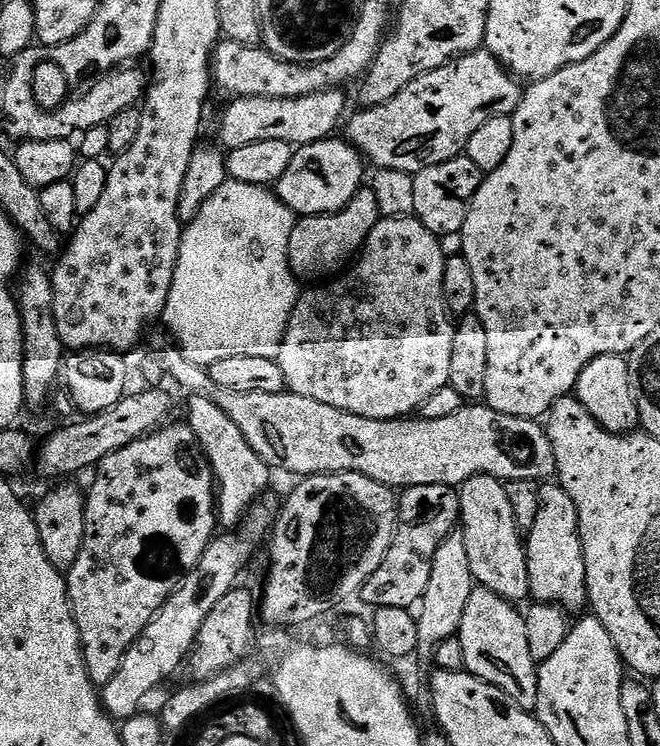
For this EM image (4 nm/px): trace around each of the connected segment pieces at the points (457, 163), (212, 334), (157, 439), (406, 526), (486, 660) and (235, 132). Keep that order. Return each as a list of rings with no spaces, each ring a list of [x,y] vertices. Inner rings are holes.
[[[461,154],[446,162],[438,162],[438,166],[426,166],[426,170],[413,175],[414,208],[416,219],[426,226],[435,236],[447,238],[463,233],[464,223],[468,217],[468,205],[474,194],[484,181],[485,173],[470,162],[467,154]]]
[[[229,178],[183,229],[174,282],[162,320],[168,323],[177,340],[173,341],[190,362],[210,366],[235,356],[275,357],[298,295],[298,281],[288,265],[290,234],[297,219],[275,191]]]
[[[169,423],[163,428],[157,428],[148,436],[143,436],[140,440],[130,442],[130,446],[122,446],[114,454],[110,454],[103,462],[97,464],[94,469],[96,481],[92,484],[92,489],[87,489],[84,501],[84,513],[86,514],[86,530],[82,538],[82,550],[74,562],[74,566],[66,573],[66,583],[68,586],[68,603],[72,606],[72,617],[76,623],[76,629],[80,635],[80,650],[84,653],[84,665],[88,671],[88,677],[92,683],[102,686],[118,674],[118,666],[122,666],[122,658],[126,650],[146,630],[146,626],[158,614],[158,610],[168,601],[174,589],[180,585],[184,575],[202,558],[206,546],[217,535],[218,529],[218,505],[216,503],[216,492],[214,491],[214,477],[212,468],[208,464],[207,458],[200,450],[200,445],[196,443],[196,436],[187,423]]]
[[[446,484],[434,486],[414,486],[403,489],[398,500],[400,509],[399,527],[397,527],[390,550],[382,558],[382,566],[370,574],[370,578],[360,588],[359,599],[369,604],[369,609],[398,606],[415,609],[430,586],[430,570],[438,546],[448,537],[448,533],[457,527],[460,519],[460,497],[455,487]]]
[[[473,587],[466,614],[462,614],[459,630],[464,655],[464,668],[487,684],[498,686],[518,706],[535,709],[538,698],[538,661],[530,654],[530,641],[526,638],[526,622],[515,603],[503,600],[488,588]]]
[[[329,90],[285,100],[261,96],[237,97],[220,116],[219,143],[231,150],[250,146],[250,142],[286,142],[299,146],[327,140],[335,133],[332,131],[339,126],[340,119],[341,124],[345,119],[344,94],[340,90]]]

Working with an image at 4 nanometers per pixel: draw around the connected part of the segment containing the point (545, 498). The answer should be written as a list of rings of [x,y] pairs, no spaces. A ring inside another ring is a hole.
[[[559,486],[553,488],[553,492],[545,491],[541,495],[540,506],[531,517],[531,520],[533,519],[532,529],[529,532],[527,529],[526,532],[528,573],[530,574],[528,591],[533,601],[559,604],[561,608],[569,613],[580,614],[585,611],[588,604],[588,587],[586,586],[586,562],[584,561],[584,551],[582,550],[578,510],[574,506],[570,494],[566,494],[564,489]]]

